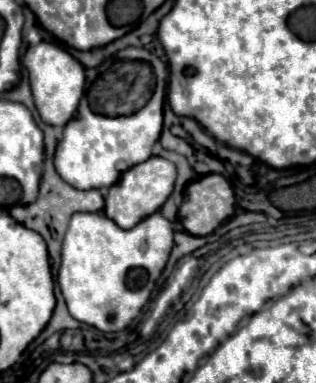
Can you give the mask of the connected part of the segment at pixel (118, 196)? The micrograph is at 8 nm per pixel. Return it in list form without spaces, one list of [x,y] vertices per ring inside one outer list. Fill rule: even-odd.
[[[150,156],[146,162],[140,162],[140,164],[132,166],[130,170],[126,170],[120,176],[120,180],[114,186],[110,186],[110,192],[106,196],[104,214],[110,220],[114,220],[120,228],[128,230],[162,208],[162,204],[166,202],[166,198],[172,192],[174,180],[176,180],[176,166],[166,158]]]

